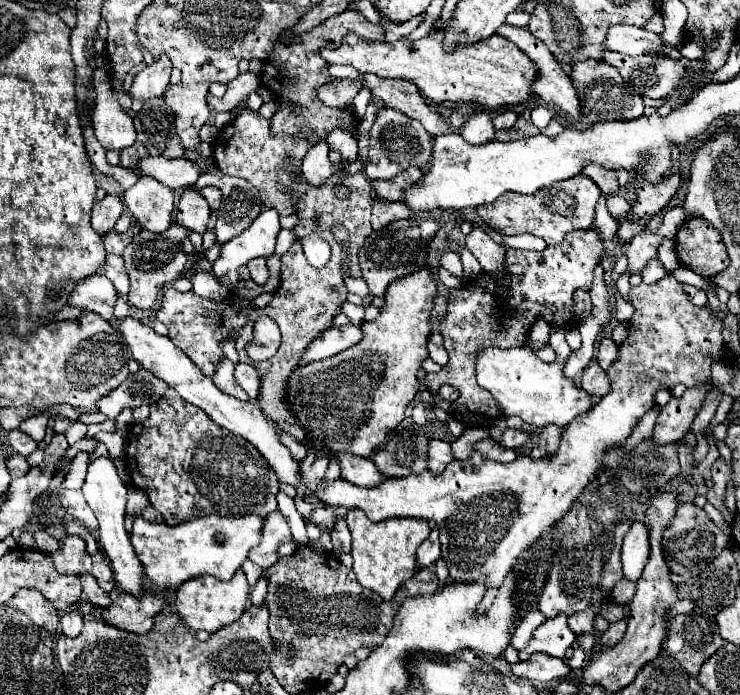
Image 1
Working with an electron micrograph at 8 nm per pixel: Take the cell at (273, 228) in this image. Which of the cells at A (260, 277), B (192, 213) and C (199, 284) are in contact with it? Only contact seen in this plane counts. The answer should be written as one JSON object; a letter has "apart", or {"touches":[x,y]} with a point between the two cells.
{"A":{"touches":[255,258]},"B":"apart","C":{"touches":[220,283]}}

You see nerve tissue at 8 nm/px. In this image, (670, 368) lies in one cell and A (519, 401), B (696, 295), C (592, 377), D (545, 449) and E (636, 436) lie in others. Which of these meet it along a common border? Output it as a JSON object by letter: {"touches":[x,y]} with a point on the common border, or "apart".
{"A":{"touches":[580,414]},"B":{"touches":[689,299]},"C":{"touches":[609,389]},"D":{"touches":[547,456]},"E":{"touches":[637,423]}}

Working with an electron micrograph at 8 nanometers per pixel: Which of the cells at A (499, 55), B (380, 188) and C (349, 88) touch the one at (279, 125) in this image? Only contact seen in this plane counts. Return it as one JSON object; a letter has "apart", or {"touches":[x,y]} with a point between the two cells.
{"A":{"touches":[341,43]},"B":"apart","C":{"touches":[325,102]}}

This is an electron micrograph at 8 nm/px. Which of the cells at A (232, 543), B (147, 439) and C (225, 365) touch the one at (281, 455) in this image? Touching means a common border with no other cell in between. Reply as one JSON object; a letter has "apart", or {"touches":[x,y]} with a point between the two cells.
{"A":"apart","B":{"touches":[228,431]},"C":{"touches":[224,391]}}

